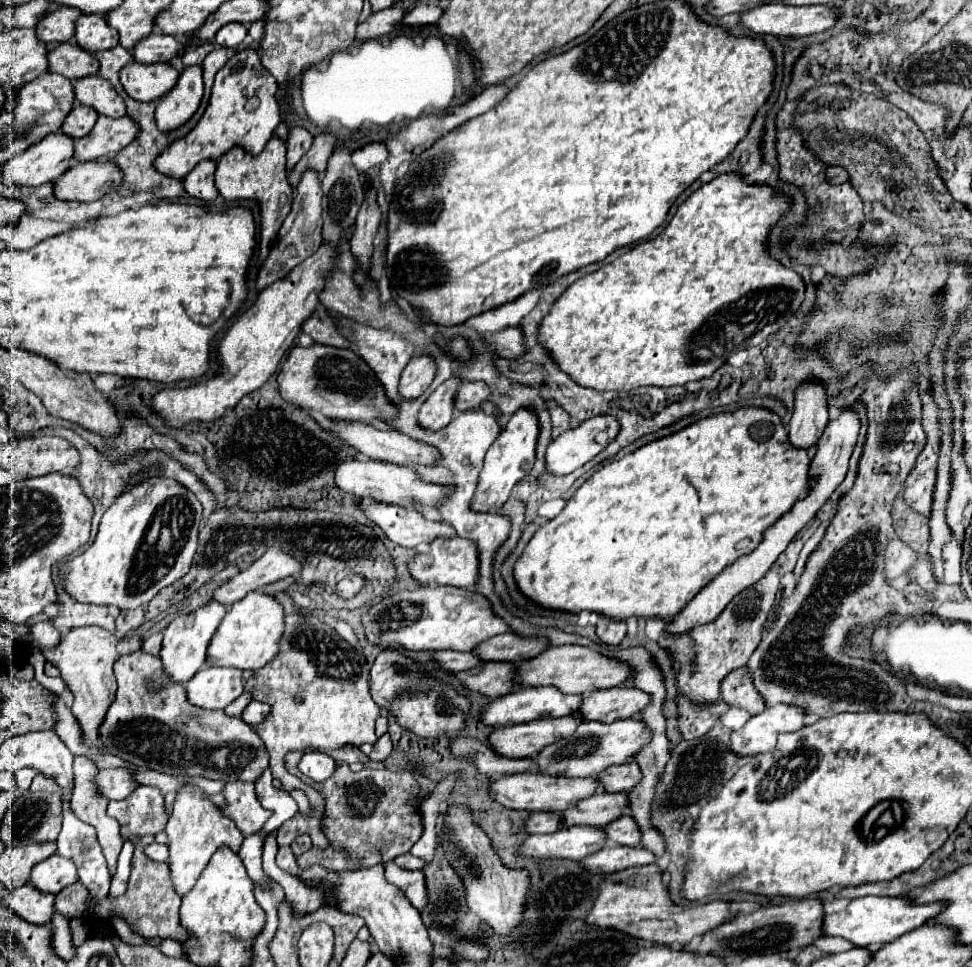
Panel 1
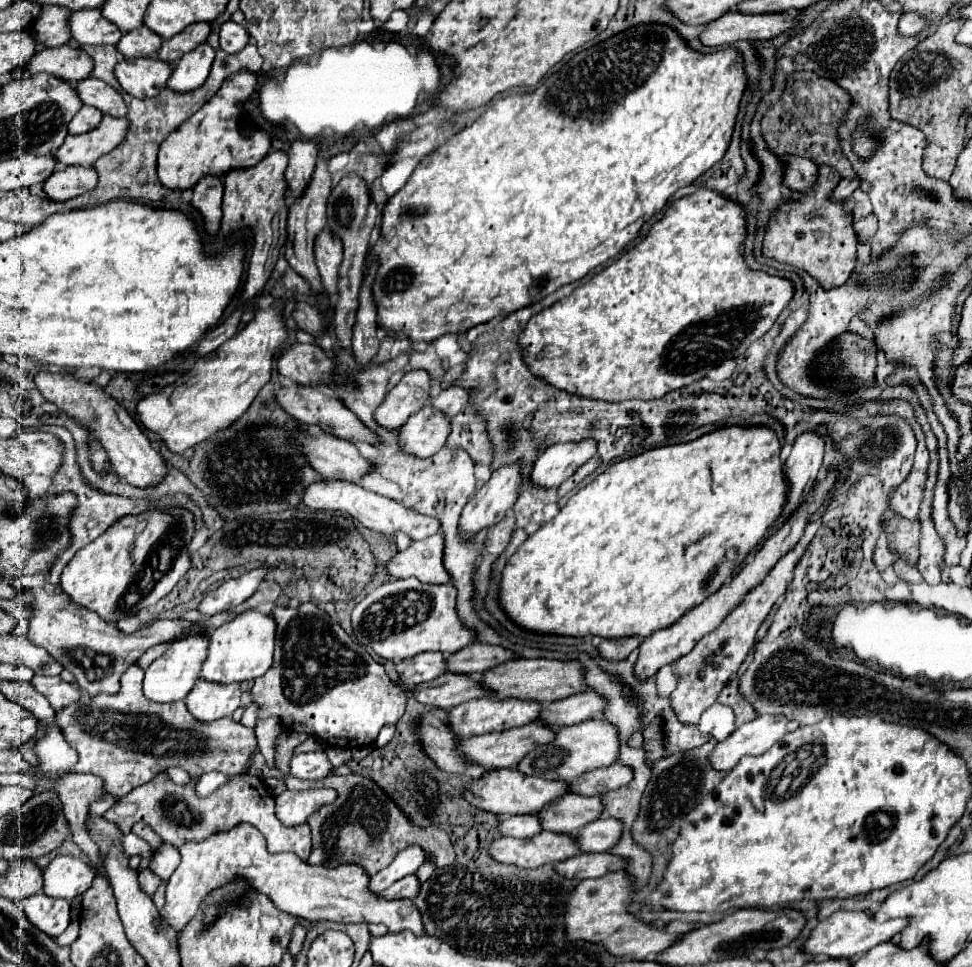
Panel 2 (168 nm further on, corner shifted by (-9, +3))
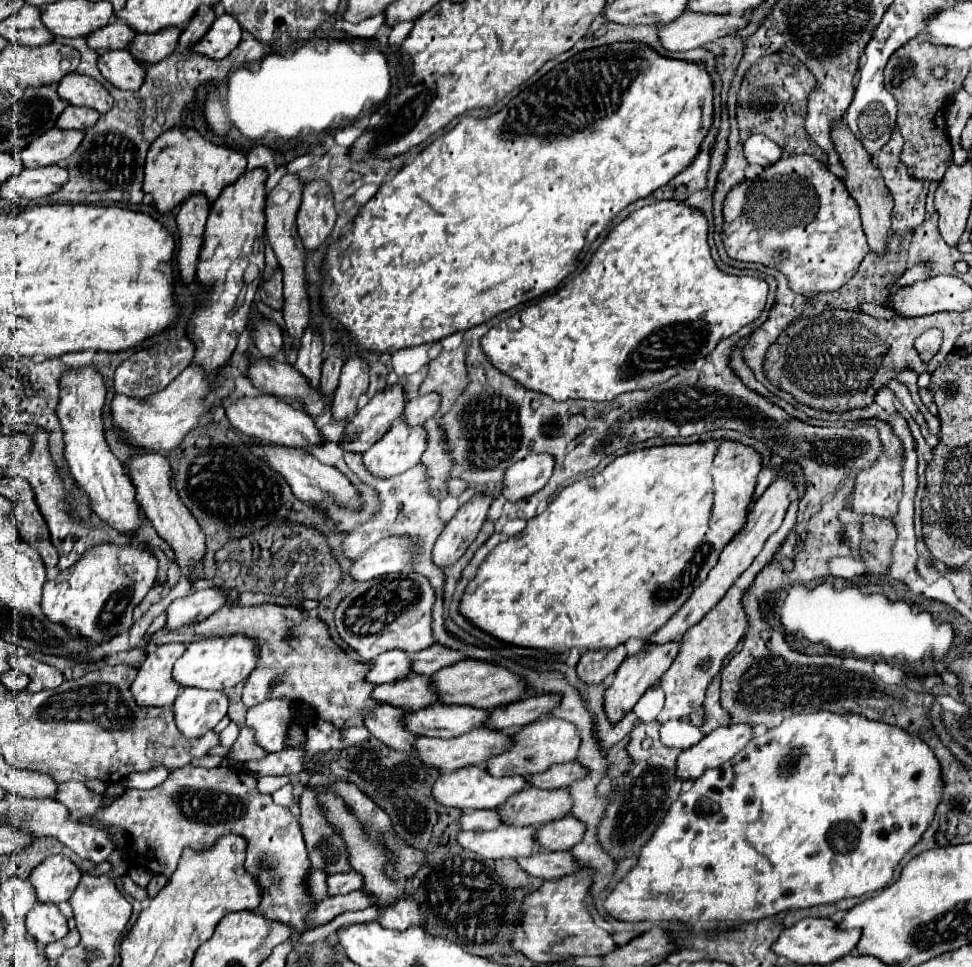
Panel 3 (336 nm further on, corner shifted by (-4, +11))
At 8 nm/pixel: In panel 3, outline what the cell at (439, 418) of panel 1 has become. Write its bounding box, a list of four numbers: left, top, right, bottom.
[363,421,427,479]

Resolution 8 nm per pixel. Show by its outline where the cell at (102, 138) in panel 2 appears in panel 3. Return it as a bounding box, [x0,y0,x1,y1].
[15,129,85,169]

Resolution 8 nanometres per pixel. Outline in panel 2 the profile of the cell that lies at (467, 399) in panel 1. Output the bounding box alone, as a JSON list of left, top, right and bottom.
[430,387,470,417]

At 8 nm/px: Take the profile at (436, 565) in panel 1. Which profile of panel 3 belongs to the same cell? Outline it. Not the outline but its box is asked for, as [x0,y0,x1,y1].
[349,537,411,581]

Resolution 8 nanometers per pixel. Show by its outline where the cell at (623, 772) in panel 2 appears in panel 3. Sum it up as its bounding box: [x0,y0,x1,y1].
[527,761,585,789]

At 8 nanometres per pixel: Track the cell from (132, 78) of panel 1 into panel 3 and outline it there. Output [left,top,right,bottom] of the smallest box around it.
[97,51,145,89]

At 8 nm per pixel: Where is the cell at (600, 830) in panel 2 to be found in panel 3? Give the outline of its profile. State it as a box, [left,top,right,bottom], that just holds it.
[535,815,585,851]

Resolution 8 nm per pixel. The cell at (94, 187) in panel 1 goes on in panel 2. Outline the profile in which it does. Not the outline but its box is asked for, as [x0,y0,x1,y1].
[44,167,98,201]

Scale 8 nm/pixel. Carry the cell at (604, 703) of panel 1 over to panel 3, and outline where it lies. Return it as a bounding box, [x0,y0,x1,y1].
[485,695,557,733]

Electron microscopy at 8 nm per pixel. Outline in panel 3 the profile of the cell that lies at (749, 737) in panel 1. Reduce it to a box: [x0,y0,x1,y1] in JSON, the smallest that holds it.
[675,725,751,781]

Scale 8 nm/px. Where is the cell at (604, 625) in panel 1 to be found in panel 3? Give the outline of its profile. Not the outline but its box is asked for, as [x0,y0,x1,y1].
[577,645,625,685]

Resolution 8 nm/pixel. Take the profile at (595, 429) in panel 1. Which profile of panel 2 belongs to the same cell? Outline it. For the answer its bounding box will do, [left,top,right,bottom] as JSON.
[532,439,598,487]

